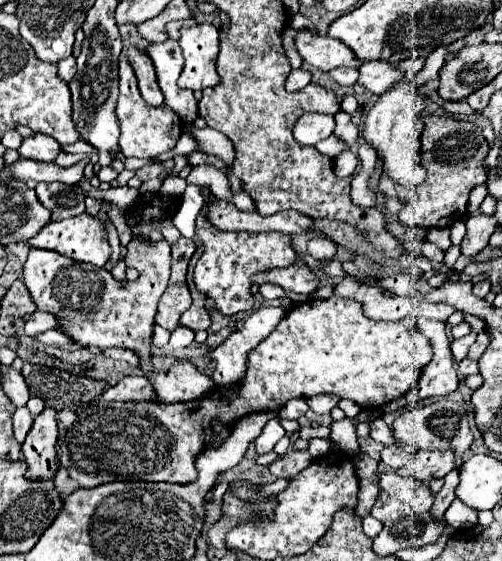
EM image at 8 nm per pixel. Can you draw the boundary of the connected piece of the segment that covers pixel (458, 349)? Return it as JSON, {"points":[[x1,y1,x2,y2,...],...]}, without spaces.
{"points":[[471,332,471,334,467,334,465,338,459,338,459,340,453,340,453,342,451,342,451,350,453,350,455,362,461,362,463,358,467,358,469,346,471,346,475,340,477,340,477,332]]}

